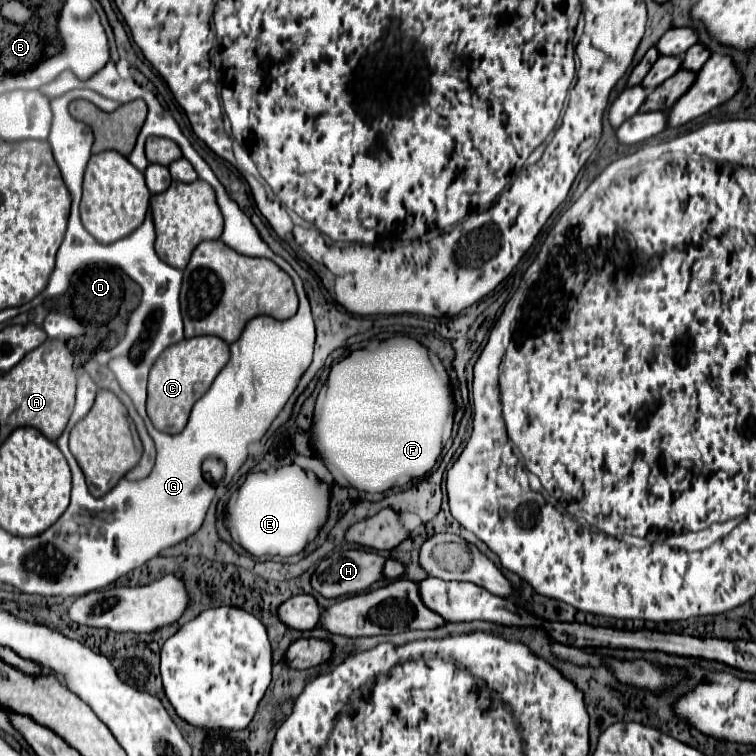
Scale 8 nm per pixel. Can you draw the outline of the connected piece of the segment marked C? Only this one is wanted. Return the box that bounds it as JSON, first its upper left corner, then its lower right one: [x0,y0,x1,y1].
[148,337,230,433]

